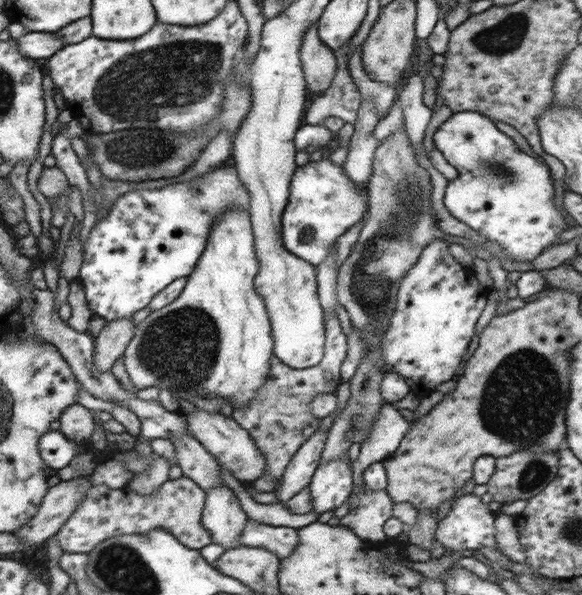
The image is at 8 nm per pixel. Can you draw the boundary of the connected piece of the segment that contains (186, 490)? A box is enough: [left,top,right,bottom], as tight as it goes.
[56,475,212,553]

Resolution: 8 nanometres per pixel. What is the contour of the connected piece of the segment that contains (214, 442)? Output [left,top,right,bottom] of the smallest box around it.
[178,407,266,482]

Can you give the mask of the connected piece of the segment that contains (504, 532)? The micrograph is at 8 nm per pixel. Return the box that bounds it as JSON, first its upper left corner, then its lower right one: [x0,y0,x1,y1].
[494,511,530,567]

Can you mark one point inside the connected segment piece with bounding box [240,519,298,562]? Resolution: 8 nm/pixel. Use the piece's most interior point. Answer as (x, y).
(281, 540)

